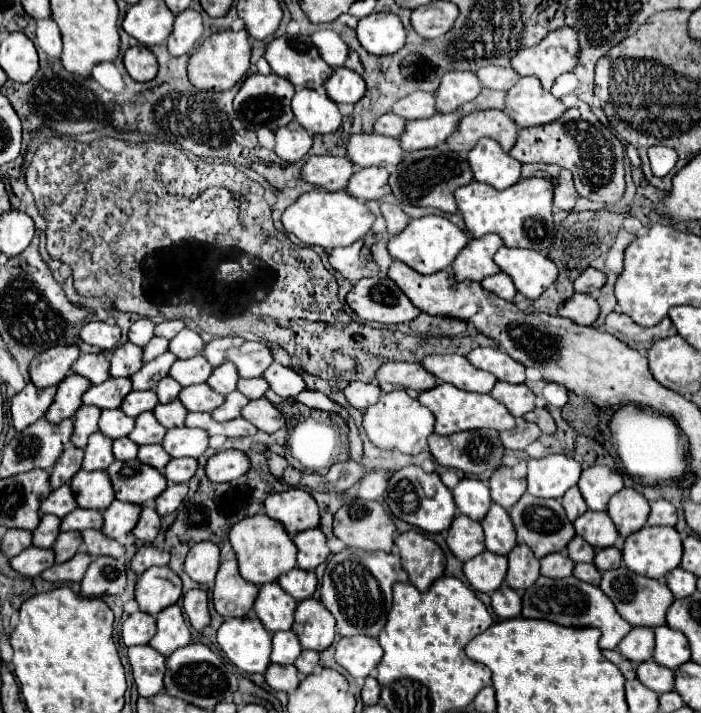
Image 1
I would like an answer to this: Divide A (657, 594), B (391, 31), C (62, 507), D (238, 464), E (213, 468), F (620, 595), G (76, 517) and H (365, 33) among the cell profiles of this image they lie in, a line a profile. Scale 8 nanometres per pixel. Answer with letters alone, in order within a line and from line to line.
A F
B H
C
D E
G

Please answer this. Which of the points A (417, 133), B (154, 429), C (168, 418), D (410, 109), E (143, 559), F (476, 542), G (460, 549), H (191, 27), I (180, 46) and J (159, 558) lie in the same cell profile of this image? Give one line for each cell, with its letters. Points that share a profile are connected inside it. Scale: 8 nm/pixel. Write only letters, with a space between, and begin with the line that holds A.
A
B
C
D
E J
F G
H I

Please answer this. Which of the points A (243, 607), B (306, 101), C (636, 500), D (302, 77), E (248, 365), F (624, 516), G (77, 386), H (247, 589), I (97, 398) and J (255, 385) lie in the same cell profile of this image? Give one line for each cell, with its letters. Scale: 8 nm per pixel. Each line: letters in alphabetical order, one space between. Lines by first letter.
A H
B
C F
D
E
G
I
J

